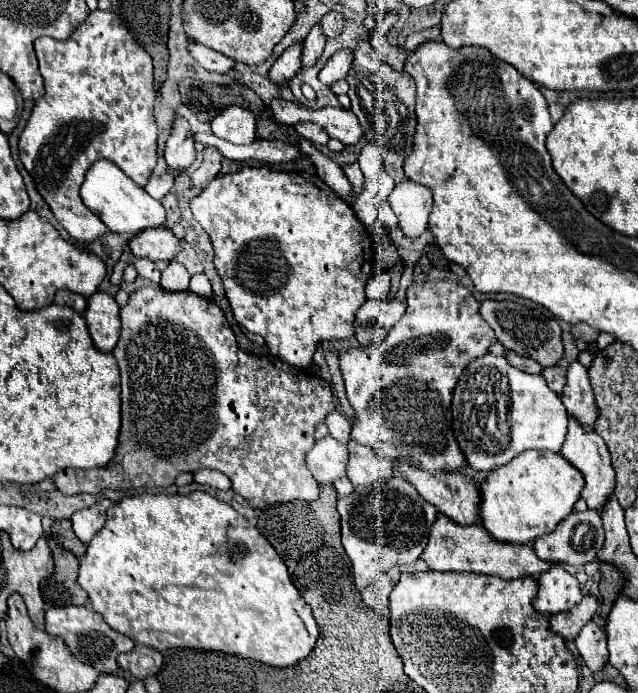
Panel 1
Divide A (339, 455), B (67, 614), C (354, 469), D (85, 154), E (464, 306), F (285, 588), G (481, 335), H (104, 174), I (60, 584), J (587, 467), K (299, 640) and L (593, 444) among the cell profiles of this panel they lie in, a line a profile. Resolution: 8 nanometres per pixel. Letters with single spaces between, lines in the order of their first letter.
A
B
C
D
E G
F K
H
I
J L

